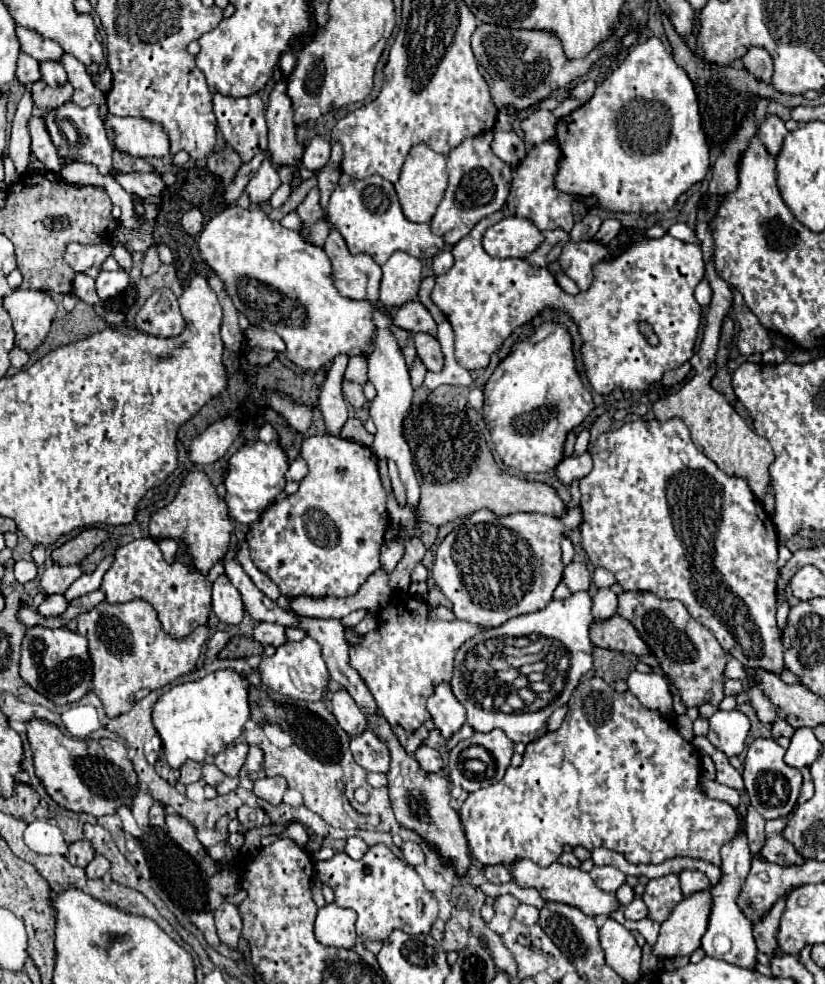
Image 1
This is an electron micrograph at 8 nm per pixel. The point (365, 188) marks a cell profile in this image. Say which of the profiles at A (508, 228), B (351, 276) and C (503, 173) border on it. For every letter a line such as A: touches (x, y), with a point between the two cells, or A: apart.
A: apart
B: touches (350, 251)
C: touches (437, 235)

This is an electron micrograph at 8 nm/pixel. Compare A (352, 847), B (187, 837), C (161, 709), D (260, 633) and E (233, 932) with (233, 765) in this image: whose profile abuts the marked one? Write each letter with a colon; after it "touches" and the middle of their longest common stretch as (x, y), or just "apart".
A: apart
B: apart
C: touches (224, 748)
D: apart
E: apart

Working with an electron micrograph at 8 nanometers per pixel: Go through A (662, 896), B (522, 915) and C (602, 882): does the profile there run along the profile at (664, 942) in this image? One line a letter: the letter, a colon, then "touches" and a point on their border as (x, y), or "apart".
A: touches (672, 910)
B: apart
C: apart

